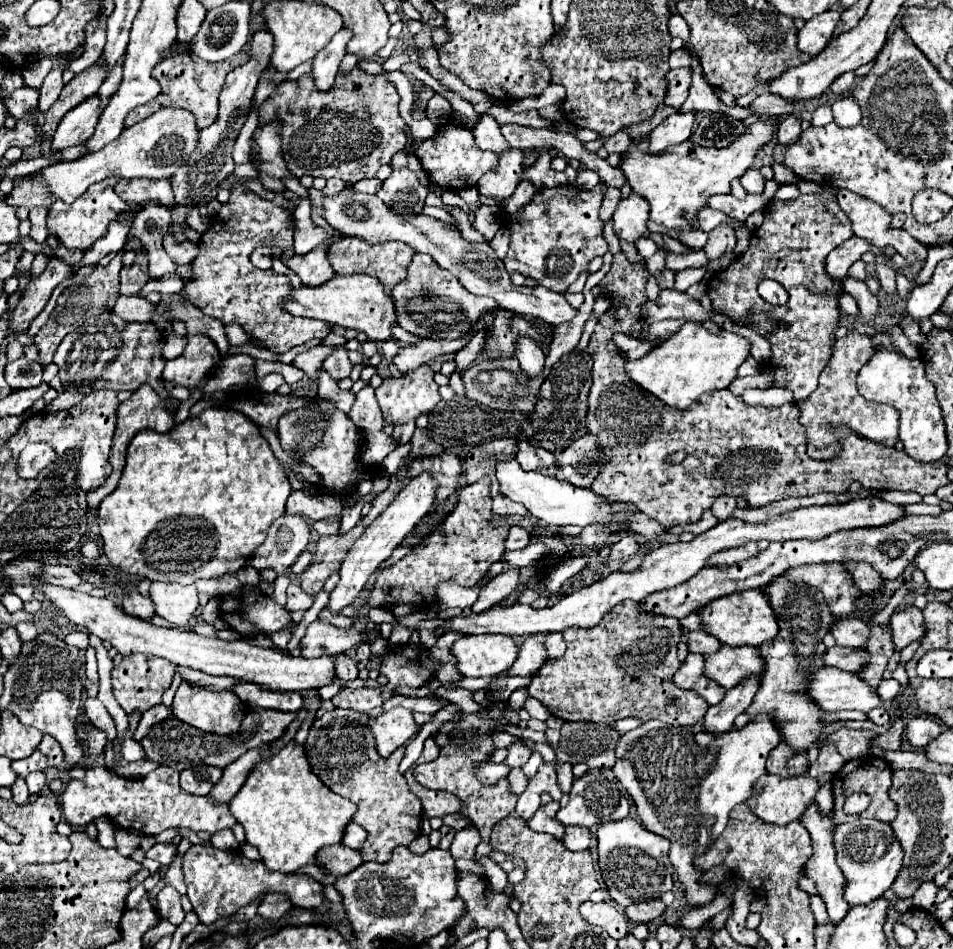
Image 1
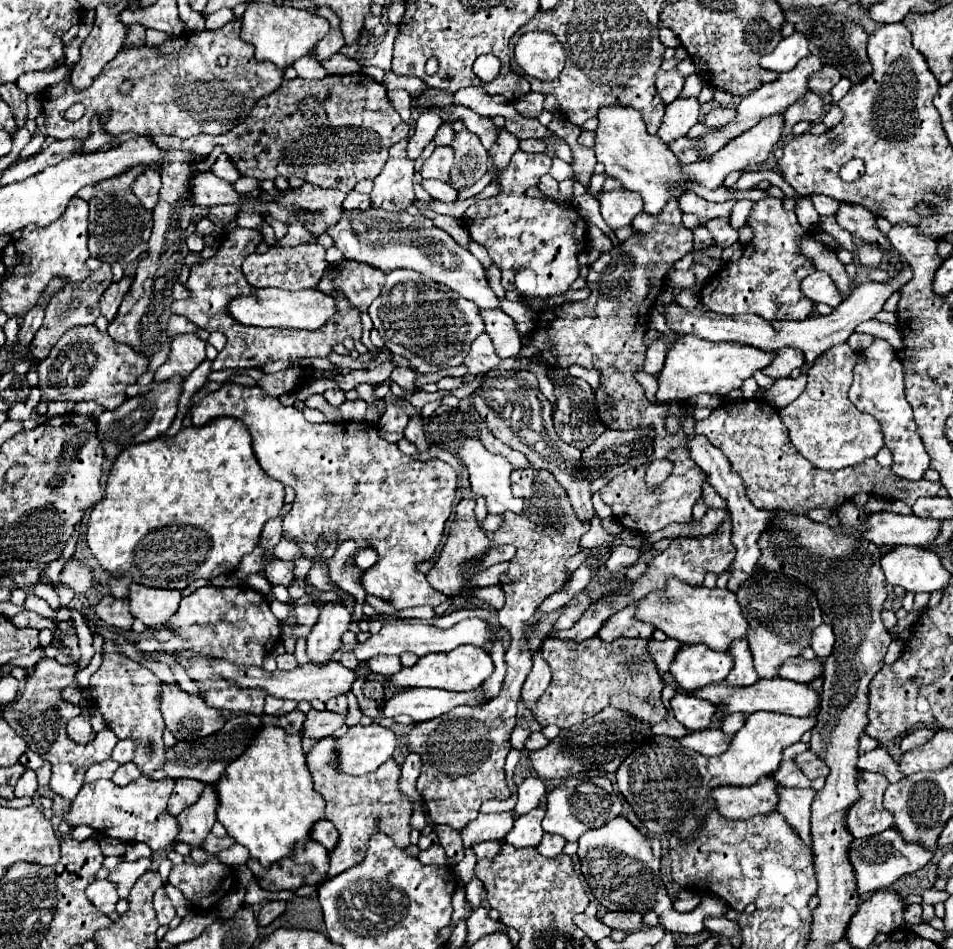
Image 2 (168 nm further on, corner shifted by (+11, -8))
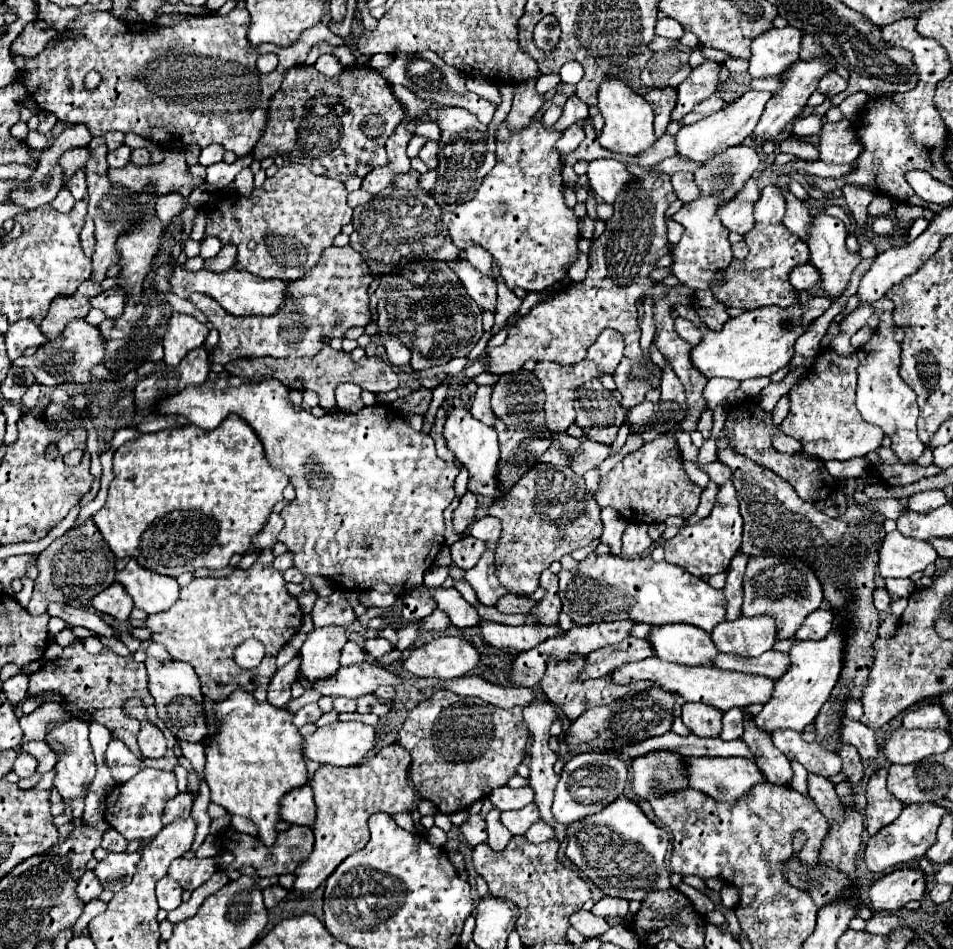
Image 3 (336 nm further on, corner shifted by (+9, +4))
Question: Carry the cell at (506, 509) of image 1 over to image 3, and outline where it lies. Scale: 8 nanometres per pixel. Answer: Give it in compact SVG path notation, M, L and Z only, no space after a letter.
M493 516L479 518L469 530L471 536L475 536L475 538L479 538L479 540L483 540L487 544L487 552L481 558L491 556L493 558L493 568L495 568L494 555L497 542L499 542L499 532L501 532L501 522L497 518L493 518Z

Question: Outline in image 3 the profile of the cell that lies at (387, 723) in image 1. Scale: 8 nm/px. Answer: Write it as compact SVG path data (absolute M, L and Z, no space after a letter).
M333 722L303 738L303 758L317 764L353 766L375 748L375 730L361 722Z

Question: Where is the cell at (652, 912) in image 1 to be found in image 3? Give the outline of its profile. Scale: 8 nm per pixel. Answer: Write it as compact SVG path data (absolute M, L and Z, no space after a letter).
M603 896L599 902L595 902L593 910L595 916L625 916L629 914L629 902L621 900L621 898L611 898L611 896Z

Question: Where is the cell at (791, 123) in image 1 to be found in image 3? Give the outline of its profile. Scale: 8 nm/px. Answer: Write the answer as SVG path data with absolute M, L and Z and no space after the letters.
M829 72L827 76L823 76L823 80L819 82L819 92L835 96L841 94L847 88L847 80L843 80L837 72Z

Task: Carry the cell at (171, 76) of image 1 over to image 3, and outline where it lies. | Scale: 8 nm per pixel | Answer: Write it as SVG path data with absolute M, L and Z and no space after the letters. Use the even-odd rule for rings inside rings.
M239 2L227 16L191 16L189 20L177 22L177 24L173 24L173 26L157 26L157 24L147 24L147 22L125 22L125 20L115 18L115 16L109 14L109 12L79 14L79 16L67 26L67 30L69 30L73 36L67 36L67 38L63 38L63 40L61 40L59 36L53 36L53 38L49 40L47 48L45 48L39 56L35 56L35 58L11 56L11 60L13 60L13 64L17 66L17 82L21 82L21 84L27 88L27 92L33 96L33 100L37 102L37 106L39 106L41 110L47 110L47 112L55 114L61 122L71 124L71 126L73 126L73 124L85 124L85 126L91 130L93 136L103 136L103 134L109 132L109 130L119 130L119 132L125 132L125 134L127 134L127 132L133 132L133 134L137 134L137 136L145 138L147 142L153 142L153 144L157 144L157 146L161 146L161 148L165 148L165 150L183 150L183 148L187 148L187 146L191 146L191 144L197 144L197 146L203 150L203 148L207 148L209 144L221 144L225 150L237 154L237 158L243 158L243 156L247 156L247 154L255 148L255 144L259 142L259 138L261 138L263 132L265 132L265 122L267 122L267 118L269 118L269 100L271 100L271 96L281 88L283 74L285 74L283 70L289 70L291 66L303 64L305 58L307 58L307 54L309 54L309 50L311 50L311 46L317 44L317 42L323 42L323 40L325 40L325 42L329 42L331 46L341 46L341 44L345 44L345 40L339 38L339 36L335 36L325 24L315 24L313 28L307 28L305 32L301 32L301 36L297 38L297 42L295 42L293 46L279 48L279 46L275 46L275 44L269 44L269 52L275 52L275 54L279 56L279 66L277 66L277 70L271 72L271 74L261 74L261 72L255 68L255 60L261 56L263 50L261 50L261 46L251 46L249 40L247 40L247 26L249 26L249 20L251 20L251 16L249 16L249 12L247 12L247 8L245 8L245 2ZM89 70L97 70L97 72L101 74L101 84L99 84L95 90L87 90L85 84L83 84L83 80L85 80L85 76L87 76Z

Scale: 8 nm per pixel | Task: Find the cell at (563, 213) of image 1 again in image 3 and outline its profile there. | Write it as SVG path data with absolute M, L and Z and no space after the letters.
M533 118L519 132L509 130L507 122L497 126L497 164L483 178L473 200L461 204L457 210L443 214L441 220L449 228L453 244L465 252L471 244L479 244L487 250L501 268L501 278L507 288L523 288L527 292L541 292L547 286L565 278L565 270L577 260L577 240L579 240L579 220L563 202L563 180L561 180L561 156L555 142L563 132L555 126L543 126L541 118Z

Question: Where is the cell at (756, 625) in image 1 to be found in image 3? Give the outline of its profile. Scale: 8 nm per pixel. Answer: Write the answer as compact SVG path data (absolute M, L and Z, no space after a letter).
M591 552L583 562L579 562L579 566L573 570L561 570L559 572L559 578L581 578L581 580L569 580L569 582L575 582L571 586L575 586L577 590L577 624L595 624L595 622L613 622L613 620L633 620L633 622L645 622L645 624L653 624L653 626L661 626L661 624L675 624L675 622L683 622L683 624L693 624L705 632L711 632L717 624L725 622L725 596L723 596L723 590L715 590L711 588L705 580L689 574L685 568L681 566L673 566L669 562L653 562L651 556L647 558L619 558L619 556L613 556L613 554L607 554L607 556L601 556L601 554L595 554Z

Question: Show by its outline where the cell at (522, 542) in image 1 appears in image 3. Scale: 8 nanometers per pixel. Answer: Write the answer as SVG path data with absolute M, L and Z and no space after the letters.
M465 536L451 546L451 560L461 570L469 570L477 564L477 560L481 558L483 552L485 552L485 544L481 540L477 540L473 536Z

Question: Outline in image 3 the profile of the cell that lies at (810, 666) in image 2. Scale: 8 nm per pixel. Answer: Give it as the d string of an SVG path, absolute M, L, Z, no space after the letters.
M769 650L757 658L743 658L743 656L719 652L719 656L715 656L711 660L711 666L721 668L721 670L735 670L735 672L743 672L743 674L767 676L767 678L777 680L789 666L789 654Z

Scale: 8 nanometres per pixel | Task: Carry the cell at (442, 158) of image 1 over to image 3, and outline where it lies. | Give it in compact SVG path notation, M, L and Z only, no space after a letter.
M427 142L421 150L419 150L419 158L427 164L427 168L435 170L437 168L437 142Z

